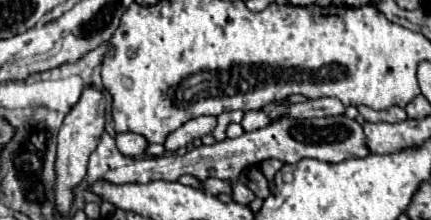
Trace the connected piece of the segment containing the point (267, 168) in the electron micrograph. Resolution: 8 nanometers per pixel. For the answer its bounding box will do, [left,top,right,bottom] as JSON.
[259,159,285,181]

